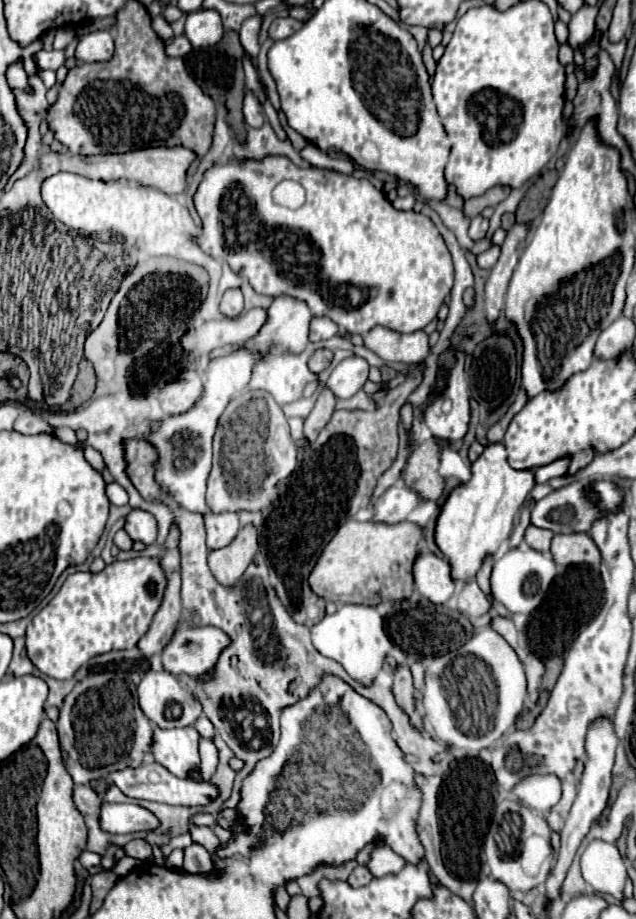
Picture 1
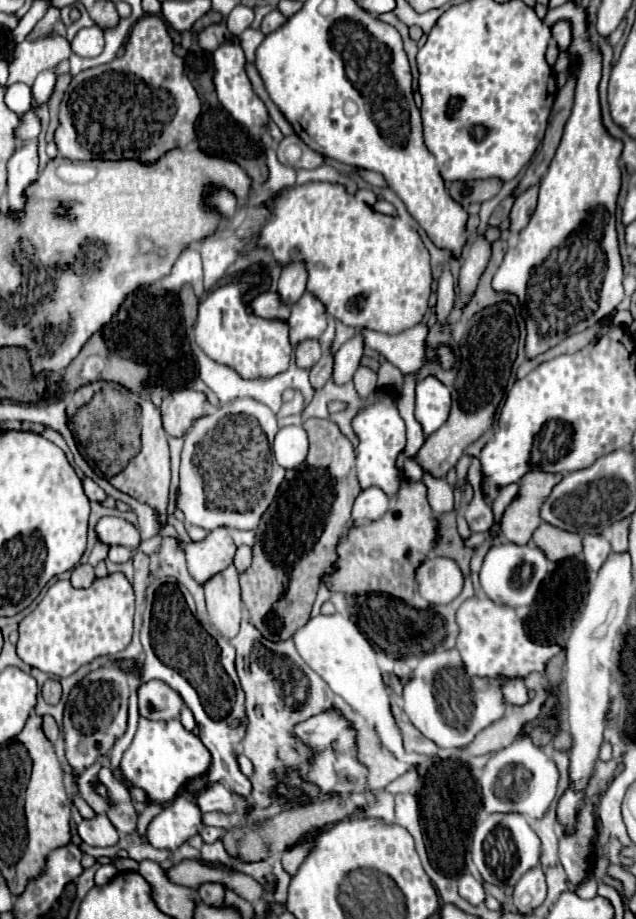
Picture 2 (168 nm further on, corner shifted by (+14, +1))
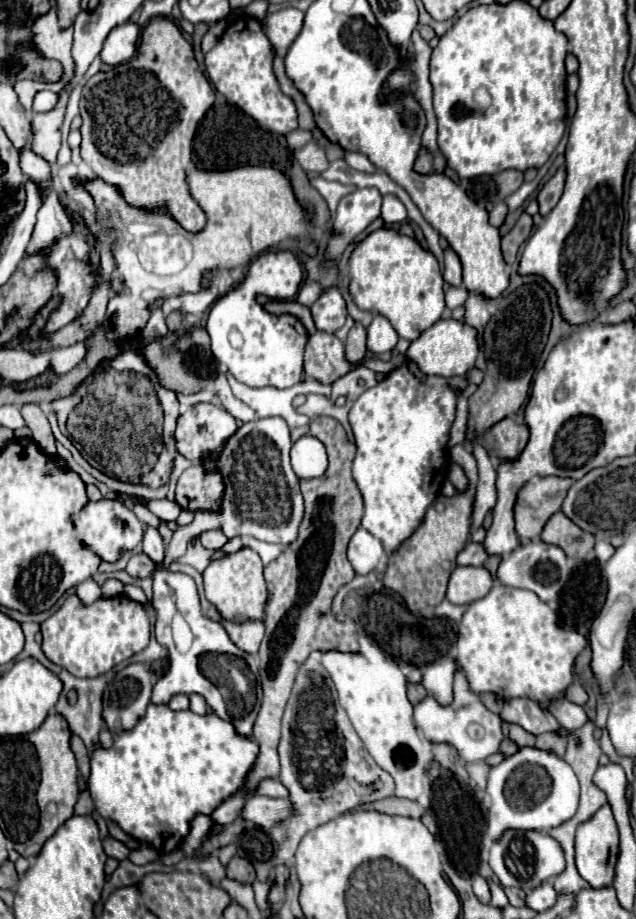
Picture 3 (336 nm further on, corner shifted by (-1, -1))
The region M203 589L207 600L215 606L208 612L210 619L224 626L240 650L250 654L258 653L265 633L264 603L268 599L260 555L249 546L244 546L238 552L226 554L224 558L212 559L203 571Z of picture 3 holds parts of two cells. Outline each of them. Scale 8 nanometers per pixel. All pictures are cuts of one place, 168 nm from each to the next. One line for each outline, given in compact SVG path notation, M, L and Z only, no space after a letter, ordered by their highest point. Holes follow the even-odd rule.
M249 546L242 547L238 552L228 553L224 558L212 559L203 571L203 589L207 600L221 612L224 618L239 622L263 621L268 588L264 580L260 555Z
M210 608L208 616L211 620L220 622L228 632L232 642L250 654L258 653L261 641L265 633L265 624L261 620L248 620L239 622L234 619L226 619L216 608Z

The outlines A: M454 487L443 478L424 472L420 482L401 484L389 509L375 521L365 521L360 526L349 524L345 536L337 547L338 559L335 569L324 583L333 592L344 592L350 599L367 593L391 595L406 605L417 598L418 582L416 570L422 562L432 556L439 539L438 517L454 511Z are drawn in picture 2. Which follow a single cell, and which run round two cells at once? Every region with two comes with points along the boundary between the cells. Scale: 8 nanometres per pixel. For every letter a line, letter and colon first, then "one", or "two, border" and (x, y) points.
A: two, border (421, 481), (427, 490), (428, 504), (437, 517)

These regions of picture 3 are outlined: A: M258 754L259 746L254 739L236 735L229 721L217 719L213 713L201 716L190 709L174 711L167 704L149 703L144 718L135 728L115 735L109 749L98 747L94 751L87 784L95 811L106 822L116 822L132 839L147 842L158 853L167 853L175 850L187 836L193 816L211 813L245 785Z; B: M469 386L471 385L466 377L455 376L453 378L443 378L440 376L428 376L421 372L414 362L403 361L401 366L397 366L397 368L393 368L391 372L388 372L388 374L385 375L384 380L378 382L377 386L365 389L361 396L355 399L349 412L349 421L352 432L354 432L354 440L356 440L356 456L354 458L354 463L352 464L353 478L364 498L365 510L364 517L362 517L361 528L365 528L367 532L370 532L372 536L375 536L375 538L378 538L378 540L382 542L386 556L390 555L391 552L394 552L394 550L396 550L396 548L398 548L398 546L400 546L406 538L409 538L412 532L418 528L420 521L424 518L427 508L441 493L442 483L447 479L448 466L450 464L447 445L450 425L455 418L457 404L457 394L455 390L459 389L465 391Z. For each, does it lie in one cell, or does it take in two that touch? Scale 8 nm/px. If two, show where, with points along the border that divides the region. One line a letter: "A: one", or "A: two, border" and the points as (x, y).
A: one
B: one

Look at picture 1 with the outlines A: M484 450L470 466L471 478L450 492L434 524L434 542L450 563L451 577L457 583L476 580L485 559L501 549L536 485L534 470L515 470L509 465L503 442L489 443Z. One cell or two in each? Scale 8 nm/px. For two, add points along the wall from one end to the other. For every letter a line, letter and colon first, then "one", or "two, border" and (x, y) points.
A: one

